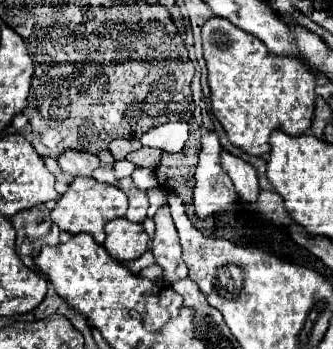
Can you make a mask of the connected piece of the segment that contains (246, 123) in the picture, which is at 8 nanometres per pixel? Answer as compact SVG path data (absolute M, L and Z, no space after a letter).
M223 18L207 20L201 30L201 38L203 38L203 56L209 70L211 108L233 146L241 148L251 156L263 156L269 154L271 150L269 136L273 130L281 130L289 136L299 136L305 130L309 130L313 120L313 104L317 98L315 74L301 60L271 54L257 36L237 28L235 24Z

